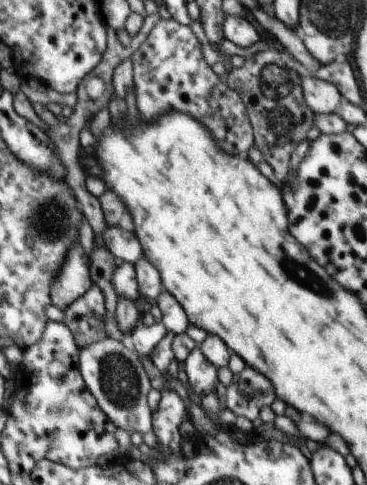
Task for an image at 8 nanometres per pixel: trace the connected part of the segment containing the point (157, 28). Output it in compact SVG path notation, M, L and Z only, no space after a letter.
M161 19L155 24L146 39L133 53L133 83L135 108L145 122L147 114L177 111L199 121L213 136L225 154L247 160L248 150L254 144L254 134L249 122L247 108L240 95L229 86L223 86L218 76L205 64L199 42L188 26L175 20Z

